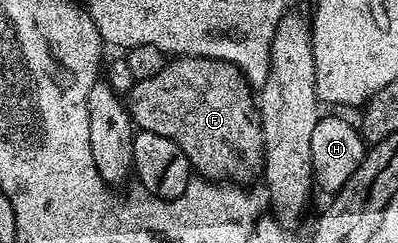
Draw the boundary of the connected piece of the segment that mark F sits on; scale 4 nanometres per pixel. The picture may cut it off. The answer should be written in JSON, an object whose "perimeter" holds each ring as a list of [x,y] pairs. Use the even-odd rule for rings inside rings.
{"perimeter":[[[184,56],[171,59],[160,70],[160,74],[152,74],[152,78],[139,80],[134,83],[132,90],[128,94],[128,107],[131,120],[134,121],[135,125],[137,125],[141,131],[160,134],[164,138],[176,142],[176,146],[180,146],[180,150],[184,150],[186,156],[198,156],[198,158],[202,158],[202,160],[198,160],[197,166],[193,169],[195,173],[199,172],[202,168],[206,168],[206,166],[212,166],[212,168],[218,168],[218,170],[220,170],[220,172],[212,170],[212,181],[229,182],[235,186],[249,185],[251,182],[254,182],[257,176],[259,179],[259,177],[263,175],[265,149],[262,143],[262,122],[258,115],[255,97],[252,95],[251,85],[247,84],[245,76],[242,75],[242,71],[238,69],[235,64],[229,64],[223,60],[209,60],[206,56]]]}

